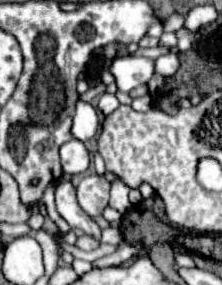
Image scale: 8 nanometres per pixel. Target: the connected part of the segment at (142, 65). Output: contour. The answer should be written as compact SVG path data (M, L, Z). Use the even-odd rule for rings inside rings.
M122 56L122 58L114 58L108 70L114 76L114 82L116 82L118 90L130 92L136 86L148 84L150 76L154 74L154 60Z

